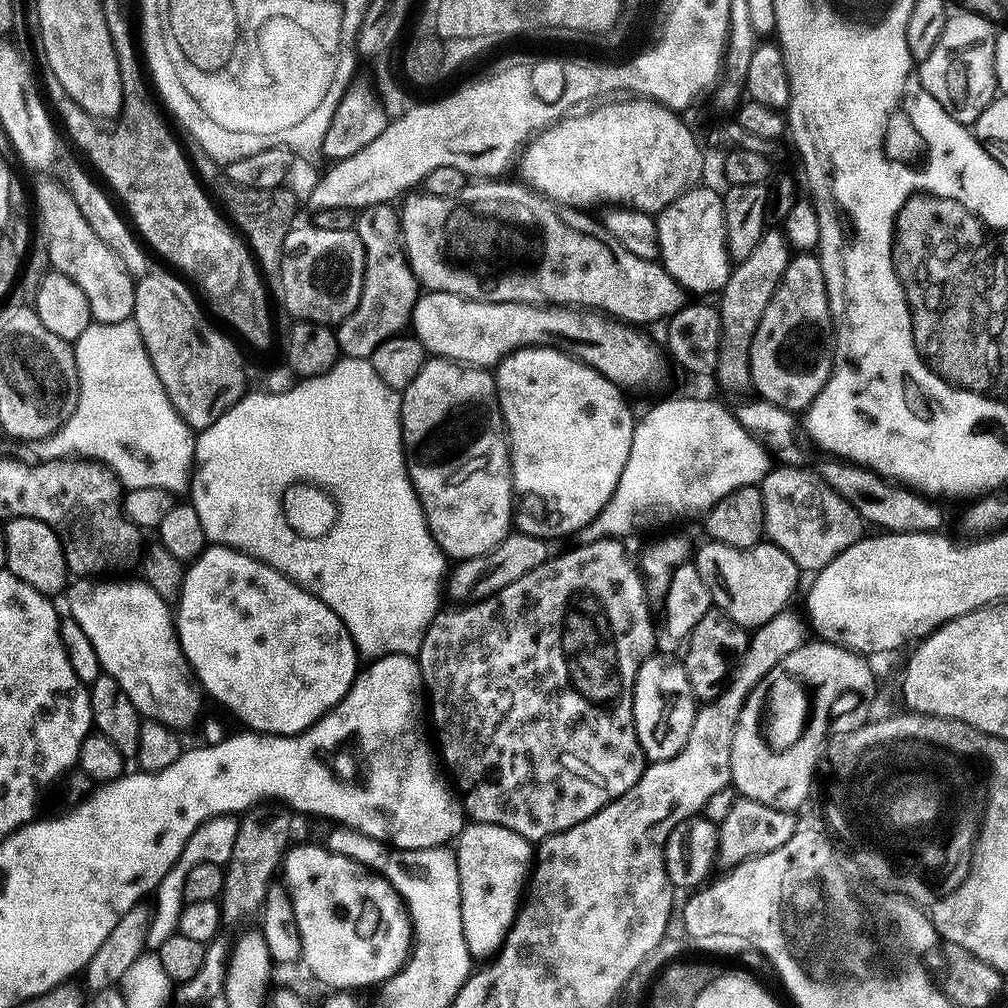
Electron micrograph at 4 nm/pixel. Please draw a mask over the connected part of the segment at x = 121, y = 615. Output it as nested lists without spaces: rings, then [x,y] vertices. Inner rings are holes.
[[[80,578],[75,582],[69,583],[66,589],[66,597],[68,596],[67,611],[76,619],[78,626],[82,626],[82,631],[86,633],[86,638],[90,638],[90,642],[94,645],[94,650],[98,653],[98,662],[101,669],[107,675],[114,678],[114,682],[118,682],[118,686],[122,686],[122,690],[126,690],[126,698],[130,698],[130,702],[134,702],[134,706],[140,711],[141,717],[149,720],[157,720],[162,722],[168,728],[183,730],[197,723],[200,712],[200,696],[202,692],[194,683],[193,677],[190,675],[190,669],[187,661],[184,659],[183,653],[180,651],[179,641],[176,639],[176,627],[174,625],[174,612],[170,607],[169,601],[165,597],[158,595],[154,590],[150,590],[150,586],[145,584],[139,578],[133,580],[124,580],[121,584],[96,584],[92,585],[93,581],[88,578]]]

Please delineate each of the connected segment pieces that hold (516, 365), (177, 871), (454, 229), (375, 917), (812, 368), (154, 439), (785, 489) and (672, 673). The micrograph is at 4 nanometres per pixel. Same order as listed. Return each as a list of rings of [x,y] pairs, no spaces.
[[[531,346],[529,348],[518,348],[511,352],[506,359],[501,360],[494,368],[494,379],[496,381],[496,396],[500,400],[500,413],[504,415],[504,426],[508,433],[508,447],[512,457],[512,487],[518,499],[514,504],[514,524],[517,529],[531,536],[543,536],[545,538],[557,538],[556,536],[568,536],[579,528],[584,528],[588,523],[599,517],[606,502],[614,494],[618,486],[618,478],[622,478],[622,470],[626,466],[626,458],[630,454],[632,445],[632,429],[634,427],[634,415],[628,409],[624,401],[621,385],[615,384],[613,380],[607,380],[601,373],[599,367],[583,364],[564,352],[549,346]]]
[[[235,815],[215,816],[202,822],[202,826],[198,826],[198,830],[194,830],[194,834],[190,834],[178,862],[174,862],[174,866],[166,874],[166,878],[162,878],[162,882],[156,887],[154,893],[156,905],[151,905],[150,908],[148,933],[144,942],[145,949],[159,950],[162,942],[166,942],[166,938],[177,935],[180,915],[185,905],[182,885],[186,882],[186,874],[190,874],[190,870],[194,870],[194,866],[202,866],[202,862],[221,866],[227,864],[230,853],[234,851],[234,838],[238,838],[239,825],[240,820]]]
[[[472,182],[456,196],[431,196],[429,192],[421,191],[420,196],[408,194],[403,197],[404,205],[398,208],[398,223],[400,225],[400,243],[405,256],[408,257],[408,264],[416,275],[417,281],[429,292],[445,292],[461,296],[467,300],[478,302],[490,302],[491,304],[531,304],[539,306],[555,306],[569,310],[591,310],[596,314],[619,320],[629,326],[641,326],[640,324],[652,324],[655,320],[663,321],[671,318],[672,315],[684,307],[686,293],[676,279],[669,274],[656,260],[643,260],[638,254],[630,254],[617,240],[605,238],[606,233],[603,223],[588,220],[584,224],[584,232],[576,228],[580,220],[575,211],[565,210],[554,200],[547,196],[520,184],[500,184],[504,182]]]
[[[300,844],[289,847],[284,854],[282,861],[282,883],[288,891],[288,896],[292,900],[294,906],[294,918],[298,918],[298,930],[302,938],[302,957],[303,963],[306,964],[310,971],[316,976],[317,981],[321,985],[329,984],[332,990],[357,990],[356,988],[364,988],[367,984],[379,985],[381,982],[388,981],[392,976],[405,965],[410,955],[410,945],[414,940],[414,929],[410,923],[410,917],[404,907],[404,901],[400,899],[400,895],[393,890],[391,884],[384,879],[383,876],[364,868],[358,862],[354,862],[345,856],[334,854],[327,846],[320,848],[316,844]]]
[[[796,254],[786,266],[784,280],[774,290],[774,298],[770,298],[770,306],[766,306],[766,314],[762,314],[762,322],[758,322],[758,330],[754,334],[754,342],[750,346],[750,370],[752,371],[751,387],[757,388],[759,395],[779,408],[786,408],[793,414],[807,410],[814,398],[826,386],[832,377],[834,363],[834,325],[830,306],[828,305],[828,287],[824,281],[819,255]]]
[[[91,323],[74,342],[78,370],[78,406],[74,414],[47,440],[39,441],[41,461],[83,458],[108,468],[125,489],[157,487],[173,494],[187,493],[194,471],[196,442],[193,429],[174,410],[158,374],[148,357],[135,323]]]
[[[804,466],[776,467],[768,471],[758,485],[764,507],[764,536],[779,546],[783,552],[790,554],[790,558],[801,573],[815,574],[834,558],[838,558],[842,550],[846,550],[854,541],[861,539],[865,531],[863,528],[866,528],[865,521],[856,513],[856,507],[843,500],[815,471],[807,472]]]
[[[653,654],[642,662],[632,691],[632,713],[636,723],[638,742],[649,761],[673,760],[683,750],[688,741],[690,730],[696,721],[697,711],[698,701],[692,695],[692,687],[686,678],[686,670],[679,659],[671,660],[668,656]]]

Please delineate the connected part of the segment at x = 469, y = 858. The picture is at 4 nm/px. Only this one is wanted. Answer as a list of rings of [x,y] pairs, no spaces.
[[[467,823],[456,842],[460,909],[467,948],[474,958],[499,951],[519,911],[534,858],[531,841],[500,824]]]

